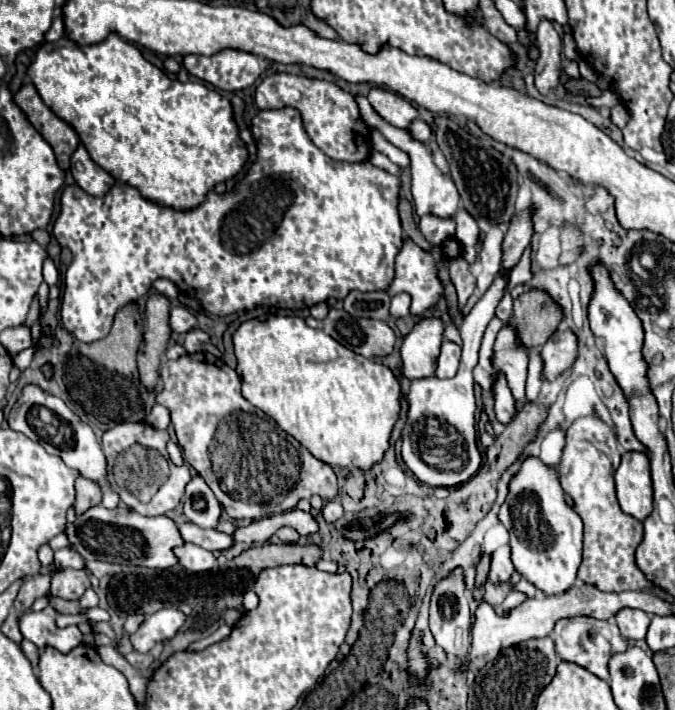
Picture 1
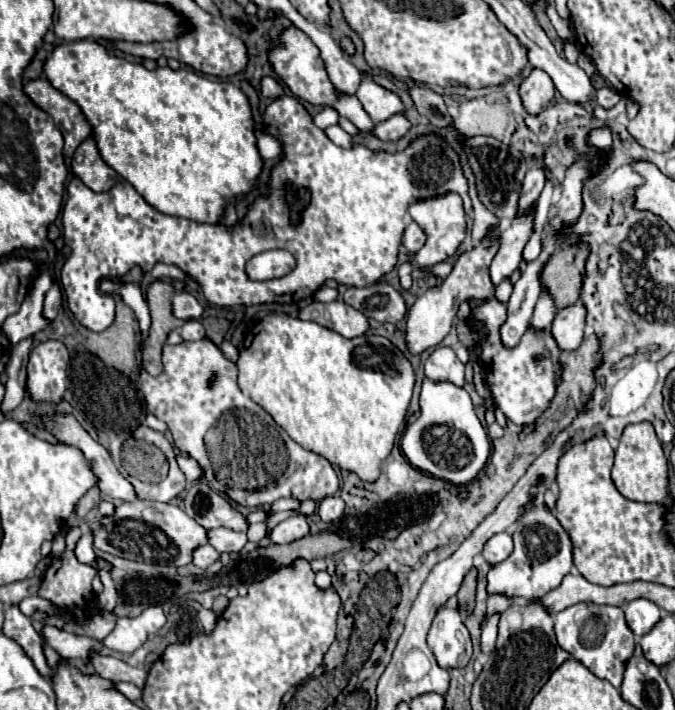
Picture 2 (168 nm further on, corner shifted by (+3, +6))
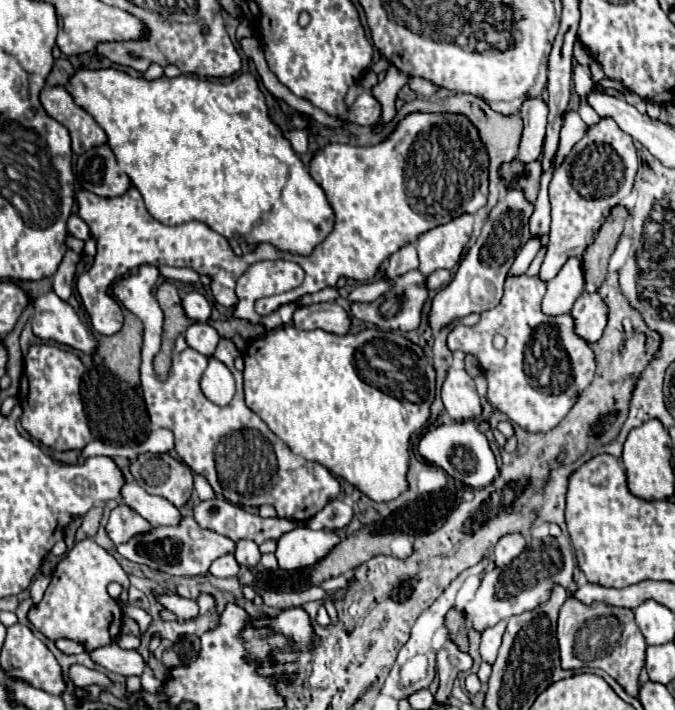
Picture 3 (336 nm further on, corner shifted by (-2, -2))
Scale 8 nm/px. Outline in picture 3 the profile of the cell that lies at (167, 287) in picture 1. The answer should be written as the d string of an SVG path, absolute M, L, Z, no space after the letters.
M161 266L159 272L167 278L167 280L181 280L187 284L195 284L199 282L199 274L193 268L171 268L171 266Z

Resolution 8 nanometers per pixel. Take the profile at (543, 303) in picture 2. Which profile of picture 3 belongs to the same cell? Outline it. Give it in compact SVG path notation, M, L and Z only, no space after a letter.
M571 256L559 274L547 282L547 294L543 298L543 312L549 316L559 316L571 312L577 296L585 290L583 258Z

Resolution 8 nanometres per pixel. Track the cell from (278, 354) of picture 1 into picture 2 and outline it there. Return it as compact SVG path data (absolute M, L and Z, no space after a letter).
M272 312L259 320L247 331L246 338L244 338L244 348L240 346L238 350L240 350L240 358L238 358L236 365L239 373L238 386L242 390L242 394L246 394L248 398L252 398L256 404L260 404L276 420L276 424L282 426L288 432L288 436L292 440L296 440L306 450L324 456L330 464L340 466L342 470L350 470L350 472L358 474L366 482L374 482L378 478L380 464L390 454L398 432L400 432L400 428L406 422L406 410L408 410L408 404L410 404L410 398L412 398L412 388L414 388L414 370L412 370L412 364L404 358L404 354L400 350L396 350L392 346L390 340L386 340L382 336L360 336L360 338L348 340L348 338L340 336L338 332L332 332L332 330L328 330L328 328L316 324L316 322L304 322L304 320L298 317L294 318L285 313Z

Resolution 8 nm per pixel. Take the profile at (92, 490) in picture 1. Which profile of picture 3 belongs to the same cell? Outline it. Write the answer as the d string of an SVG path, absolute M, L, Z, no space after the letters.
M95 506L91 508L85 516L83 516L83 522L81 522L81 532L87 536L87 538L93 538L99 530L99 522L101 522L101 516L103 516L103 508L101 506Z

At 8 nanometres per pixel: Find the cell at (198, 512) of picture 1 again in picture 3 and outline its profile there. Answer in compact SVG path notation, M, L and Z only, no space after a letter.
M211 498L211 500L205 500L205 502L199 502L195 506L195 520L201 528L207 528L207 530L213 530L213 532L219 532L223 536L229 536L231 540L253 540L257 544L273 538L281 538L285 532L291 532L295 528L299 528L297 522L293 520L285 520L285 518L261 518L257 514L249 514L247 510L243 510L241 506L237 504L231 504L223 498Z

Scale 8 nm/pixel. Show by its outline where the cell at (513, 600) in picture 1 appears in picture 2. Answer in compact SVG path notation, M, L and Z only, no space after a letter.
M492 614L488 618L488 622L484 624L484 628L482 628L482 652L490 652L494 648L498 622L500 622L500 614Z

